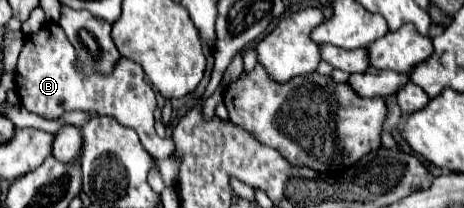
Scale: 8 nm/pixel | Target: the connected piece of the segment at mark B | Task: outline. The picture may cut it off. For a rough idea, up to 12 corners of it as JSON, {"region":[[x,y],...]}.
{"region":[[56,23],[26,37],[20,103],[44,119],[93,110],[134,129],[156,159],[156,93],[124,57],[84,79]]}

